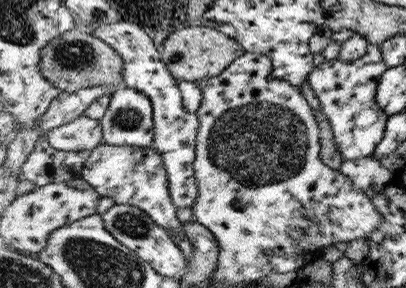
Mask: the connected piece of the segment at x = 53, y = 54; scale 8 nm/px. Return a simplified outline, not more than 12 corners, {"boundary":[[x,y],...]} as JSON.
{"boundary":[[75,28],[43,48],[40,66],[69,93],[128,87],[124,57]]}

